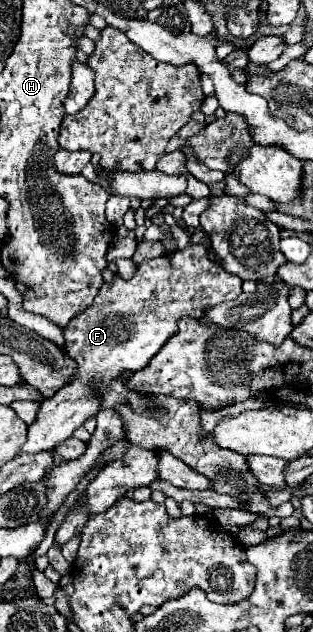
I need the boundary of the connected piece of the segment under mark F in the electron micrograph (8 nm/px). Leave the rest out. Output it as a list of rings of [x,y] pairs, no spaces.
[[[189,243],[183,251],[175,251],[149,263],[141,263],[131,281],[115,277],[113,285],[103,283],[93,307],[83,311],[69,323],[65,333],[67,355],[77,361],[77,373],[71,383],[57,391],[51,399],[45,399],[37,421],[29,425],[29,435],[21,453],[39,453],[57,447],[57,443],[69,439],[85,419],[95,417],[101,409],[97,399],[97,385],[119,379],[125,371],[135,373],[143,369],[149,359],[161,349],[161,343],[177,331],[177,319],[181,315],[201,317],[205,307],[231,301],[241,295],[241,279],[227,273],[221,265],[209,261],[205,245]]]

